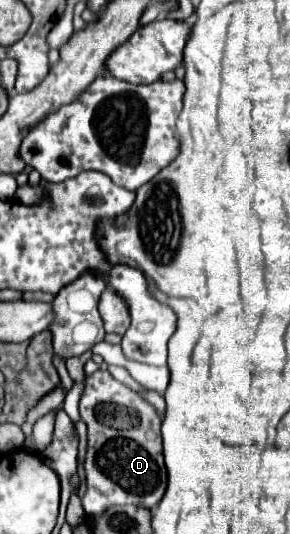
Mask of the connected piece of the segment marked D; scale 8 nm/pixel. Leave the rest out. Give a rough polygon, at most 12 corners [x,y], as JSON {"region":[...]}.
{"region":[[99,370],[89,432],[87,516],[157,506],[167,488],[155,408]]}

